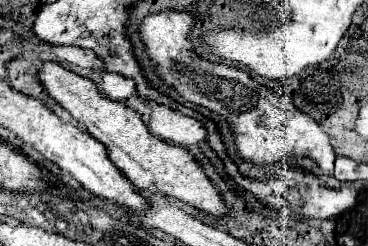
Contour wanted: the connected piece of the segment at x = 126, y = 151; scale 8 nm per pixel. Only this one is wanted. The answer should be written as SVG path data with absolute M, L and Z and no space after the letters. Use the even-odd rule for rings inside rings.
M46 60L42 70L38 70L38 80L46 88L46 92L58 102L58 106L62 106L84 130L88 130L90 136L94 136L98 142L106 146L108 158L120 168L120 172L124 172L124 176L136 188L148 190L152 186L156 192L168 194L204 214L230 214L230 206L224 202L222 194L212 186L200 162L186 148L166 144L164 140L152 136L134 110L130 110L122 102L102 96L92 80L72 70L66 70L58 66L58 62L50 60Z

